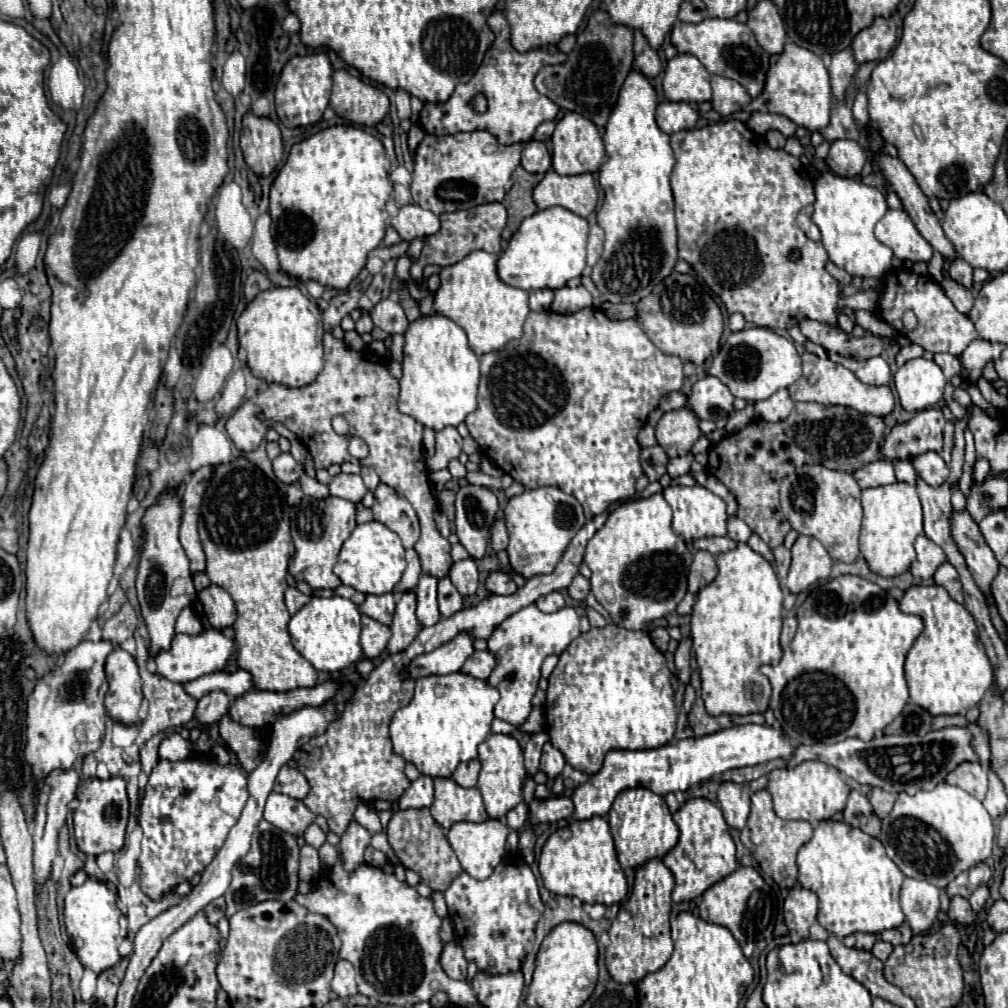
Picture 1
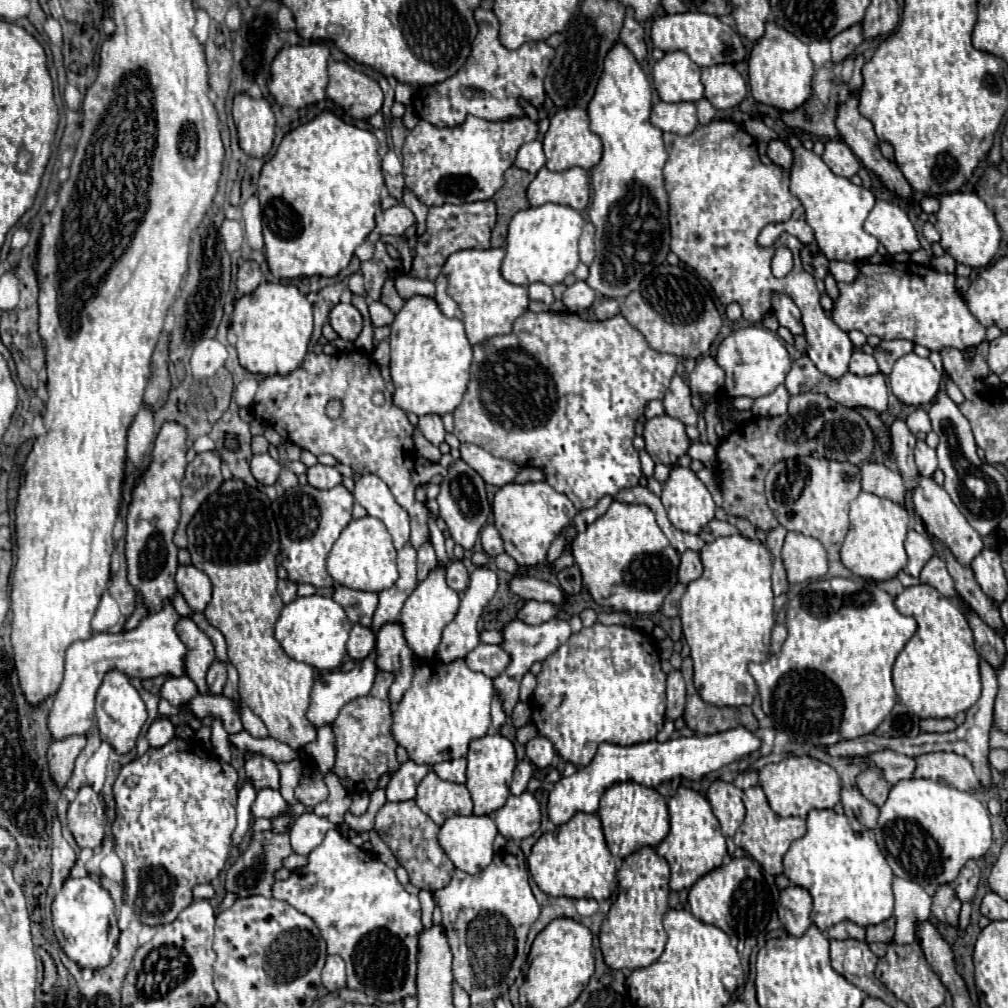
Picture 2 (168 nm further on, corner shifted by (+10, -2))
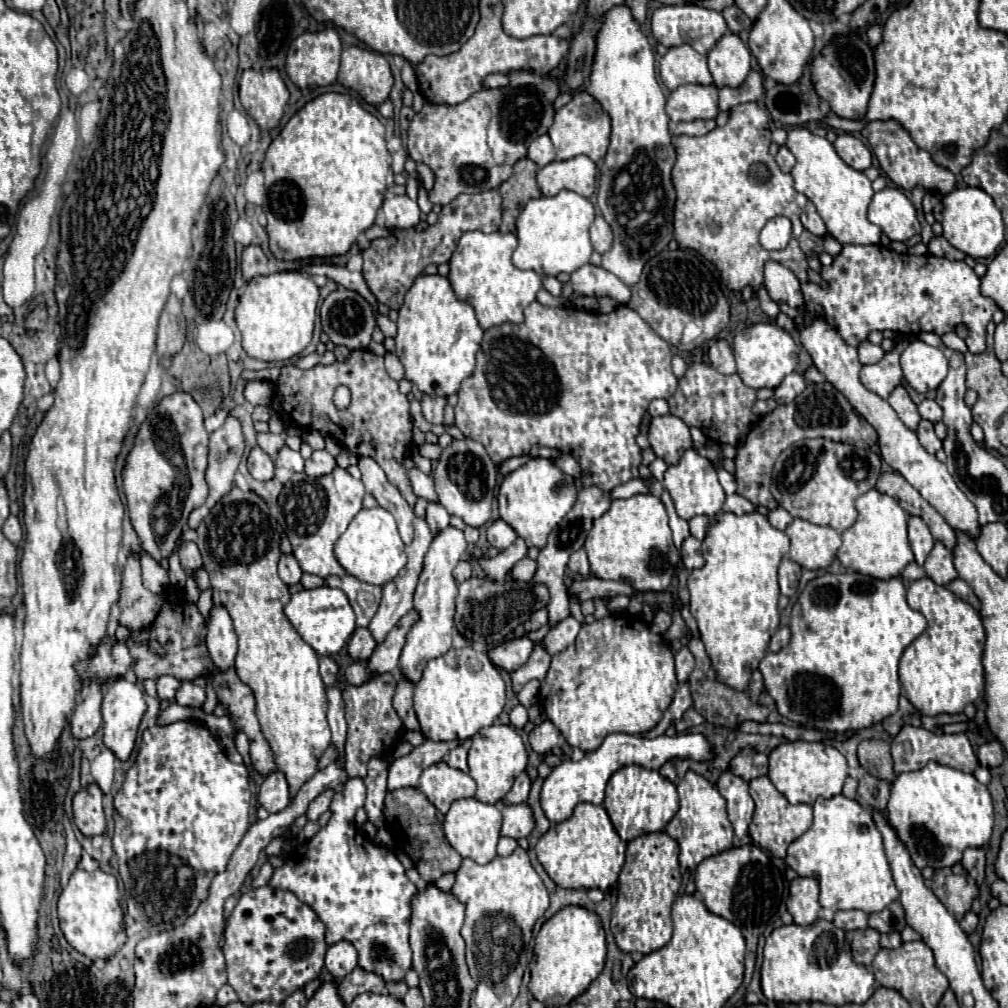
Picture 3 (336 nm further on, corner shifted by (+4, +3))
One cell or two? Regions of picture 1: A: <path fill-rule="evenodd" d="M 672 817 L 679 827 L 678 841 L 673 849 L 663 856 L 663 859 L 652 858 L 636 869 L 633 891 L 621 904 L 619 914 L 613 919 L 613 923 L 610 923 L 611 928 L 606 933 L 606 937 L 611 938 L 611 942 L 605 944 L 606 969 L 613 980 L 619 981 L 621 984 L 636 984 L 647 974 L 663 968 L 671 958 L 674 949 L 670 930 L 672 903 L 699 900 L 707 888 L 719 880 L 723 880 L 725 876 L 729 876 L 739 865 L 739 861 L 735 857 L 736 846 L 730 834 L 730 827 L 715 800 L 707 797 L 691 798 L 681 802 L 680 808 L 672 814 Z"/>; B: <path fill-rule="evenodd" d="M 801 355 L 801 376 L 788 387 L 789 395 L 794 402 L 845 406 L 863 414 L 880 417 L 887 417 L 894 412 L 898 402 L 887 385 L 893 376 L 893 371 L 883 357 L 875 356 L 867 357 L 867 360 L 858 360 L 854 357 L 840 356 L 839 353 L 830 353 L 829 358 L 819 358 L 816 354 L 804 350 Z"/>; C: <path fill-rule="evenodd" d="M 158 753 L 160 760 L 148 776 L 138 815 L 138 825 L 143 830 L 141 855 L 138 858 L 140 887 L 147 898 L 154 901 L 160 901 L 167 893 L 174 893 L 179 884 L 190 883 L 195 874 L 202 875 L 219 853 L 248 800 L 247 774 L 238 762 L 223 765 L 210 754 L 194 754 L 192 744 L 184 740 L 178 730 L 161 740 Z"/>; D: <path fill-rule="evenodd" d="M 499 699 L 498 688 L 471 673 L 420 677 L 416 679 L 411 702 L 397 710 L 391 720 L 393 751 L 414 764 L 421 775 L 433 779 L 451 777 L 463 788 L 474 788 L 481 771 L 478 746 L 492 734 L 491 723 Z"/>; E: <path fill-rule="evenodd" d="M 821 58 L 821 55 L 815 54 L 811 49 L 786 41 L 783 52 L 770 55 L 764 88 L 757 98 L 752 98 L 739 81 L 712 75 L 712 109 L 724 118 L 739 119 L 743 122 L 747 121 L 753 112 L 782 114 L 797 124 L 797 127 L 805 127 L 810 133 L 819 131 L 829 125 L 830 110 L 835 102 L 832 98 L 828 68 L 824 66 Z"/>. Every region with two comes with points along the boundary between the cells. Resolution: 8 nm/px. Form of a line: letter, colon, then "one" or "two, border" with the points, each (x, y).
A: two, border (662, 859), (662, 863), (674, 878), (671, 893), (672, 902)
B: two, border (829, 358), (850, 369), (865, 383), (886, 385)
C: two, border (193, 754), (174, 761), (160, 759)
D: two, border (477, 759), (463, 760), (452, 771), (451, 776)
E: two, border (753, 98), (749, 103), (735, 110), (728, 117)

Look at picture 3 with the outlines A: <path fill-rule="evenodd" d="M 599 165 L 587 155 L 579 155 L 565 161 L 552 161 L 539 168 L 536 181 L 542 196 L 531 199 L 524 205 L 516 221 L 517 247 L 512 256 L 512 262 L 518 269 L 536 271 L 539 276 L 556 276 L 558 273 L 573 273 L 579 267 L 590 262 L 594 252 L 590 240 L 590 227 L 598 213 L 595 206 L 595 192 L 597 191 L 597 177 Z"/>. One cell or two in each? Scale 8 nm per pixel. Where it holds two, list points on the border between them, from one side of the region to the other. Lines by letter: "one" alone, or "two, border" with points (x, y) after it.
A: two, border (542, 196), (553, 196), (562, 188), (566, 188), (592, 199)

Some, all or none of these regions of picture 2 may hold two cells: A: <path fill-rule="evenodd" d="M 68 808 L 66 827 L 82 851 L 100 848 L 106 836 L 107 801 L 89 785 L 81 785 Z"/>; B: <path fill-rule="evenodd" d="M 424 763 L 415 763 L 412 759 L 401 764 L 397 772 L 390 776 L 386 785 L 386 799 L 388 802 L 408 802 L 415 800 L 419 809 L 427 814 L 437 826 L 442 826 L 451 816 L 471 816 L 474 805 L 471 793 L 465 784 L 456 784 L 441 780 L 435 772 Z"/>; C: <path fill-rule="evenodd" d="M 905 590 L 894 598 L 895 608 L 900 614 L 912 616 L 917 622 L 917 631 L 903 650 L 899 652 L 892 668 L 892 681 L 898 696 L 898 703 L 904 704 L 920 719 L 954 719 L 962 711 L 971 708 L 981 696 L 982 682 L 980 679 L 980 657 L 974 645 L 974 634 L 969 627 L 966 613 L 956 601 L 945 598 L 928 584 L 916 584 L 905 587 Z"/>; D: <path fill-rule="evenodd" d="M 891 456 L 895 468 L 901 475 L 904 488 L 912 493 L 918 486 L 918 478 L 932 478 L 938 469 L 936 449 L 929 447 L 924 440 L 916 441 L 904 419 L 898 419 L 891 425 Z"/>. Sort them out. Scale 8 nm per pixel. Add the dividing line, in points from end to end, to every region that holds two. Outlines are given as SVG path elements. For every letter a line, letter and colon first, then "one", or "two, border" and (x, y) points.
A: one
B: two, border (429, 768), (418, 783), (415, 799)
C: one
D: two, border (916, 441), (913, 450), (913, 461), (920, 476)

